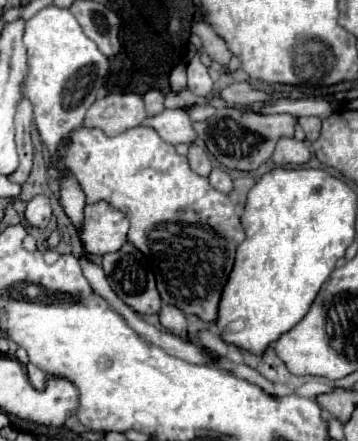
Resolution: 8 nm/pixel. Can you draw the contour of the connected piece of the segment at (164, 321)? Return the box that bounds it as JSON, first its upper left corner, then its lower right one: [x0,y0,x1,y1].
[158,306,186,338]

